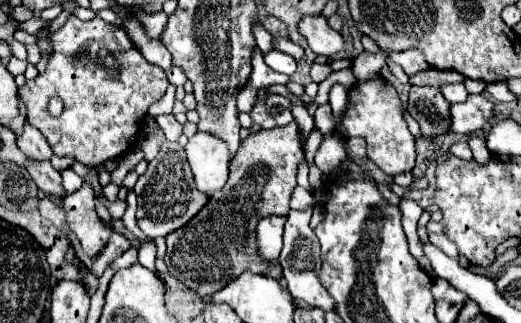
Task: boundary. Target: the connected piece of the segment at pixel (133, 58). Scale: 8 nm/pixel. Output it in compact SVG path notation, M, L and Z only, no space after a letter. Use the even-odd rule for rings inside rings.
M69 17L67 23L51 35L51 43L55 51L45 73L18 89L29 111L27 121L47 137L53 153L59 157L75 155L79 163L89 167L121 157L147 117L149 105L165 95L169 87L165 71L151 65L125 31L99 17L93 21ZM51 97L59 97L65 105L59 117L47 111Z

